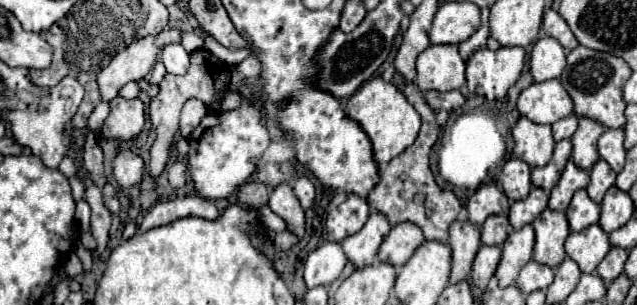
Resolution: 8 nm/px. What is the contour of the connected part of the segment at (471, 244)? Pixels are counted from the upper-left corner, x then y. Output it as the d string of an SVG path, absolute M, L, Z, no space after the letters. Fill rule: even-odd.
M453 221L449 233L451 233L449 247L453 251L453 269L451 269L449 283L455 285L471 275L471 265L477 255L477 249L481 247L481 239L479 239L479 227L471 225L469 221L463 223Z

